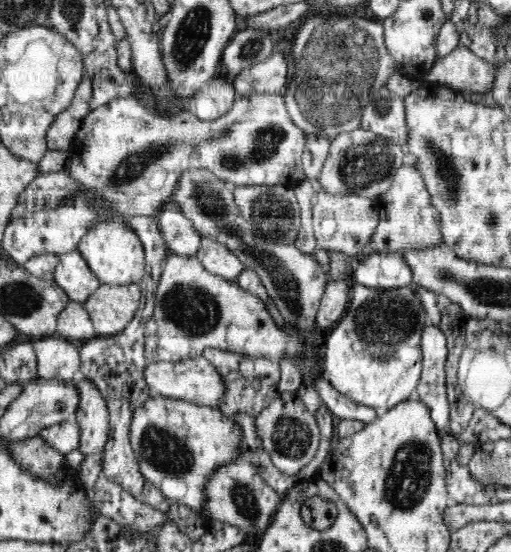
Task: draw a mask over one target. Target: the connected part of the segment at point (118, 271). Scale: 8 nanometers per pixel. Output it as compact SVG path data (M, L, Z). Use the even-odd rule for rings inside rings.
M98 221L79 240L77 249L101 284L127 285L139 283L146 272L145 249L128 221Z

